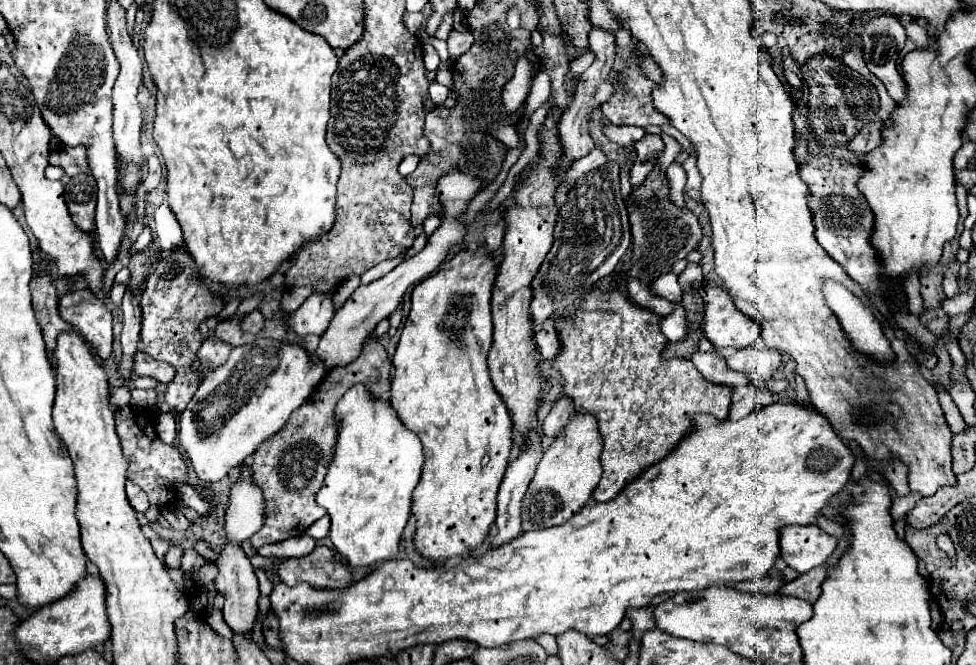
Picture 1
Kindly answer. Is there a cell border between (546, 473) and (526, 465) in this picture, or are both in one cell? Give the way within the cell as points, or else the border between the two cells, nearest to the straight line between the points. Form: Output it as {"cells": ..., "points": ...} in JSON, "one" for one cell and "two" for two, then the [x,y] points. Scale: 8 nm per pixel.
{"cells":"two","points":[[521,534],[522,499],[534,478],[538,463],[544,457],[546,445]]}

